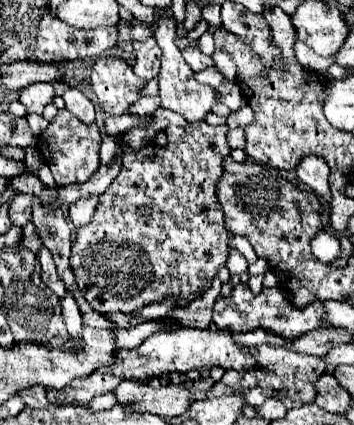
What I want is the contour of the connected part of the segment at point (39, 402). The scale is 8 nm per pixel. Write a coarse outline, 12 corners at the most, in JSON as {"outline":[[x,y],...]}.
{"outline":[[40,384],[22,390],[26,406],[48,408],[46,390]]}

